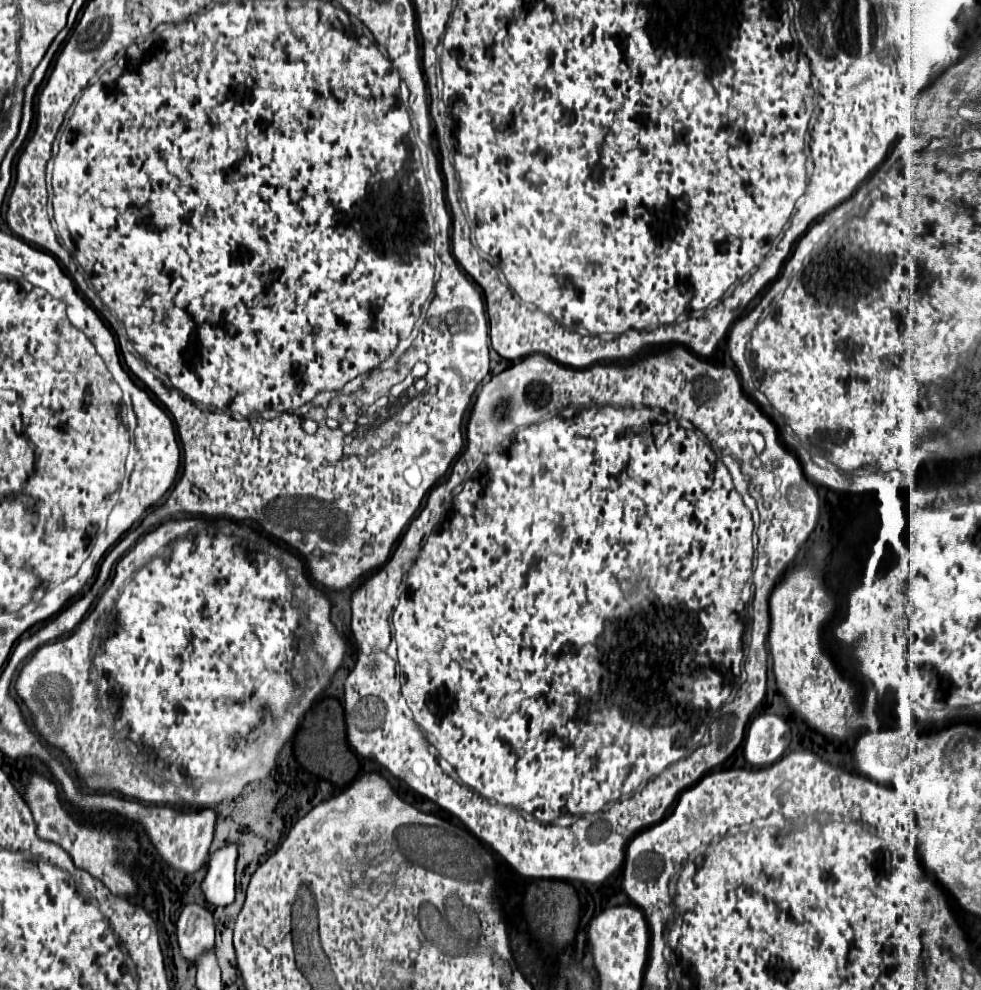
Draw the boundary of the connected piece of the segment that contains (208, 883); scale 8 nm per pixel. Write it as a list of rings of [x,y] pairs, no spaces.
[[[227,843],[209,857],[209,871],[201,891],[209,905],[227,907],[235,901],[235,861],[237,843]]]

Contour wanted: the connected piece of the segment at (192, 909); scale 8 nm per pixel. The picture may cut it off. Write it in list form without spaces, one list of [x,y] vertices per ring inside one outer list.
[[[197,903],[185,905],[177,921],[177,937],[183,959],[187,963],[197,963],[203,953],[213,949],[215,925],[211,911]]]

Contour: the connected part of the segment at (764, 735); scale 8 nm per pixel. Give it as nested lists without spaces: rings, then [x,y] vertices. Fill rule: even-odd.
[[[757,715],[745,735],[745,759],[755,767],[765,767],[781,759],[791,743],[791,731],[785,719],[777,715]]]

